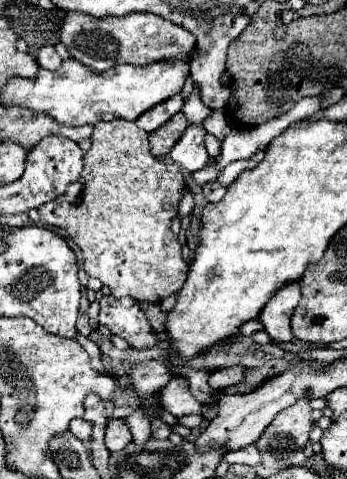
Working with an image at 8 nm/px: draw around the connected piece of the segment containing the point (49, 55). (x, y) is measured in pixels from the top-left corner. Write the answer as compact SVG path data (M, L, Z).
M43 46L43 48L39 48L37 62L39 62L41 68L47 68L47 70L57 70L57 68L61 66L61 58L59 58L59 54L55 52L53 46Z

